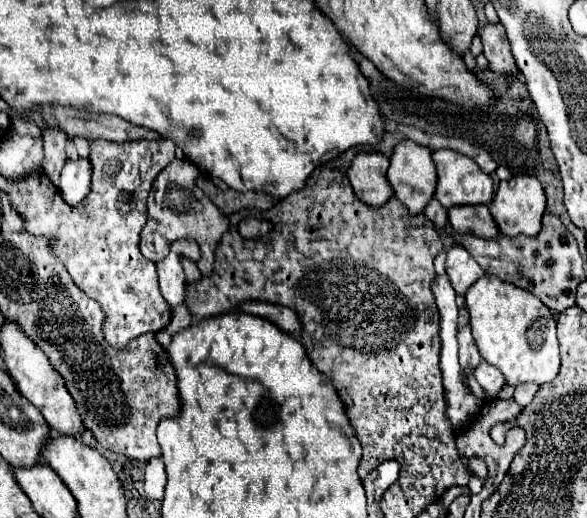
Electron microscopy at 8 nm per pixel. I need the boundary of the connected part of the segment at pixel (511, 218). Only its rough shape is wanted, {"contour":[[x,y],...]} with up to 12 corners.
{"contour":[[536,176],[500,182],[490,210],[504,236],[542,228],[546,194]]}

